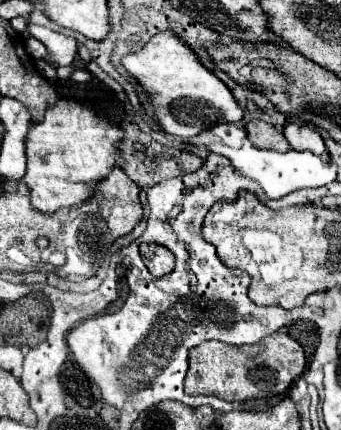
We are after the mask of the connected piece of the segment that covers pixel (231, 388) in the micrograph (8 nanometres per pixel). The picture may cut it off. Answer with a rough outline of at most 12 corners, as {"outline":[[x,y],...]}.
{"outline":[[278,331],[256,345],[190,349],[184,391],[248,401],[284,393],[304,349]]}

